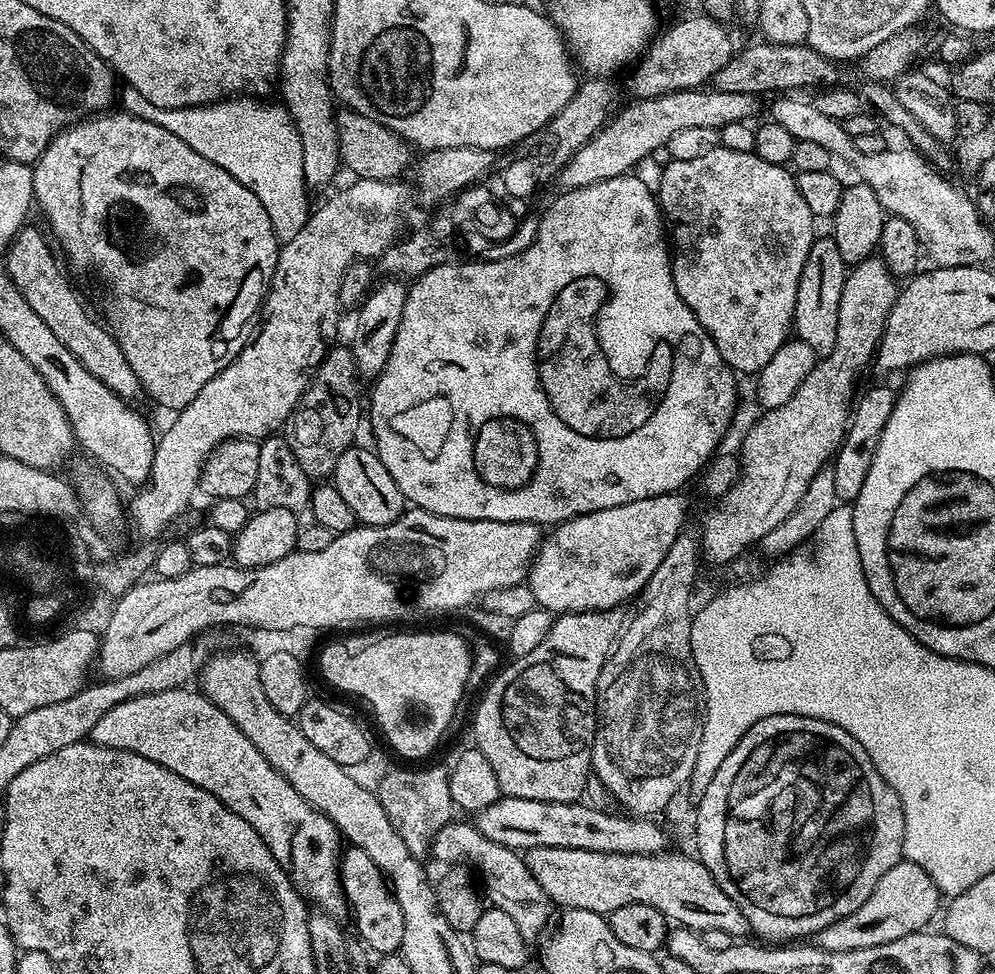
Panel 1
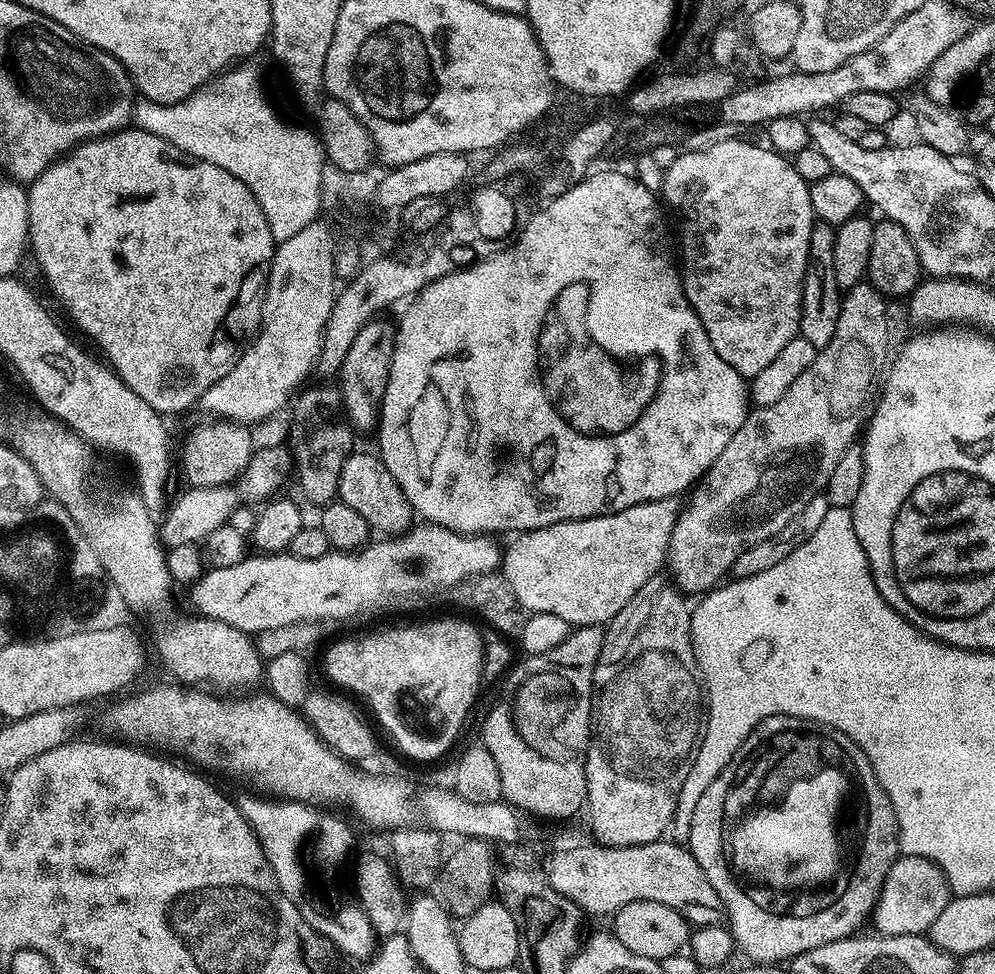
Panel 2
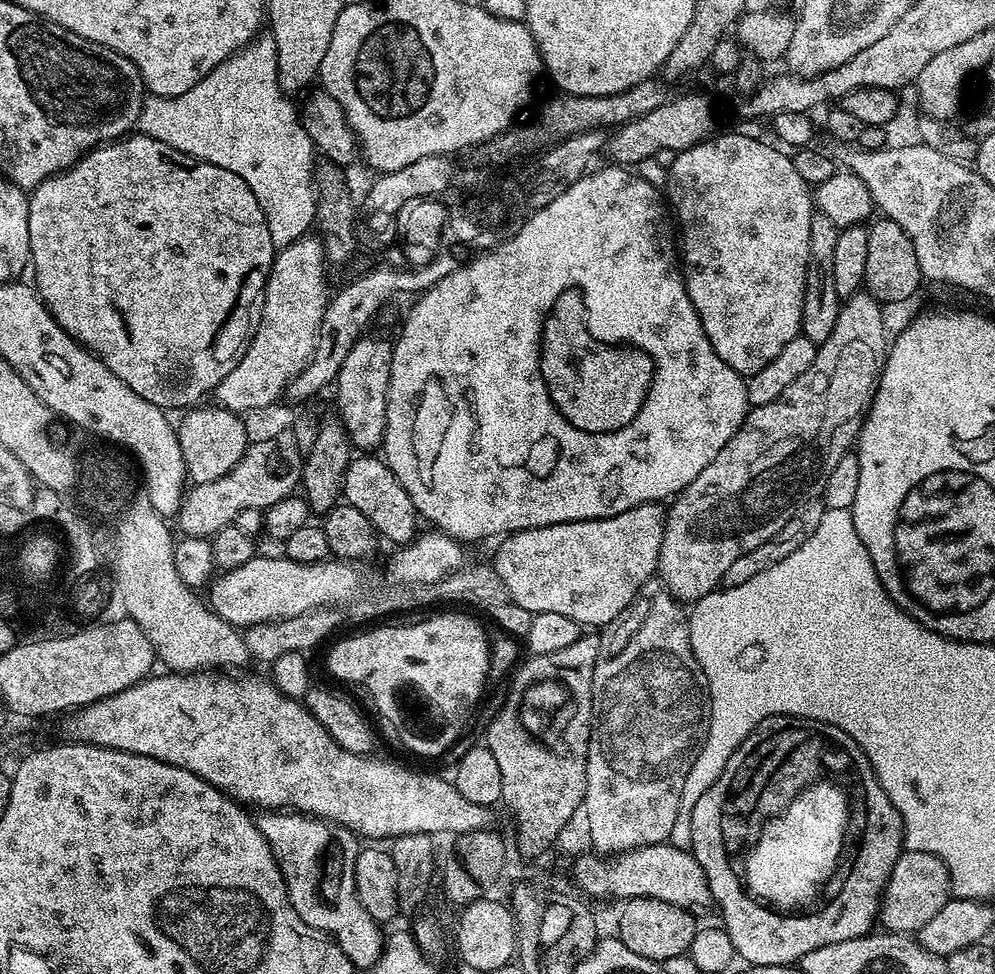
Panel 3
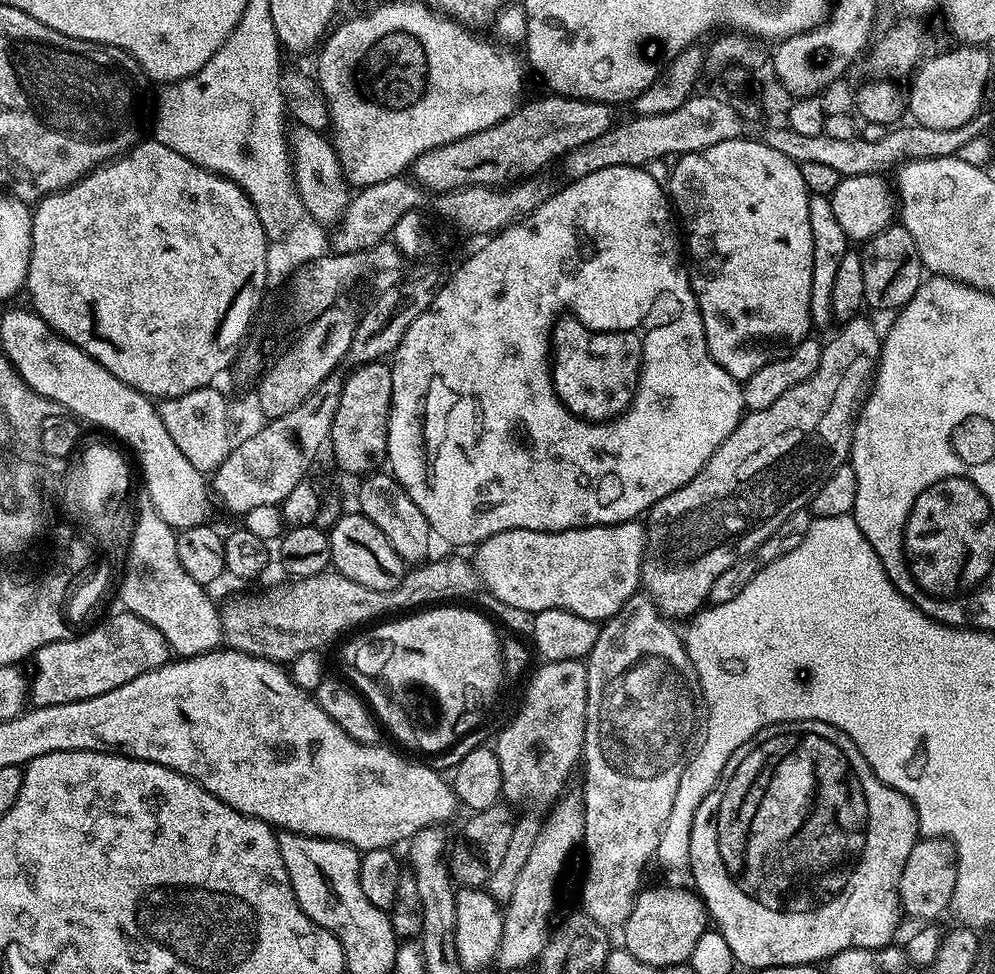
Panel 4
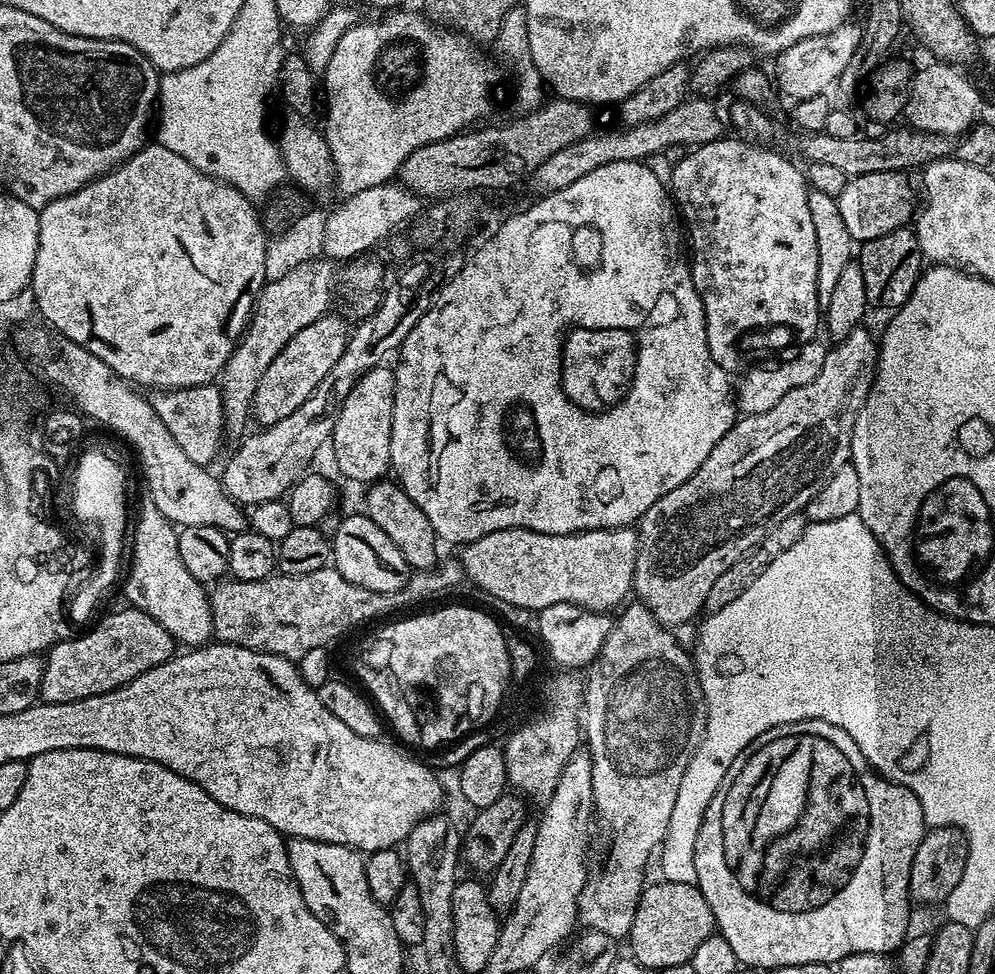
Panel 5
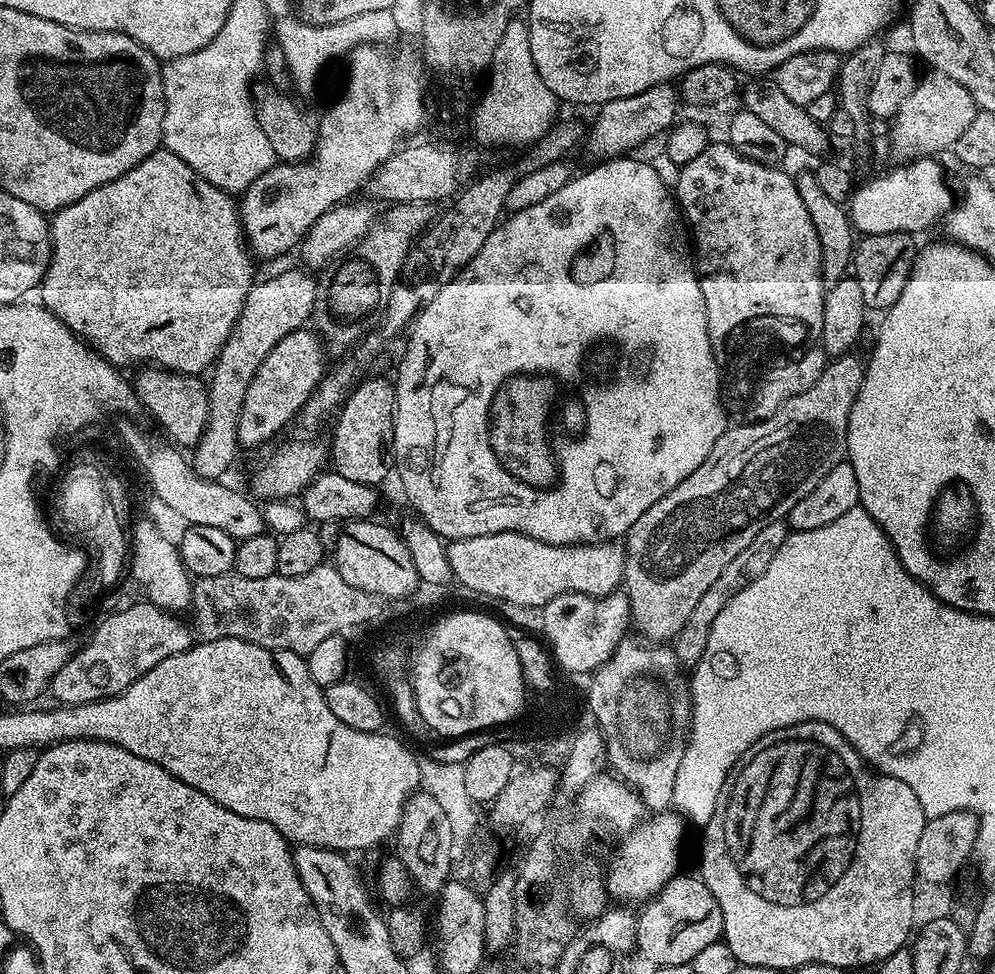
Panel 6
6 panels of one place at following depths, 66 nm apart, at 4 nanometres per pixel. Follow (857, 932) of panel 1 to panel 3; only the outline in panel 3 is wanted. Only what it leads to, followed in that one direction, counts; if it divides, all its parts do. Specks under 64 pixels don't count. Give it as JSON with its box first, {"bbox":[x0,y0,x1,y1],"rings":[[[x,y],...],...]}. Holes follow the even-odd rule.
{"bbox":[878,851,952,934],"rings":[[[901,851],[898,862],[894,862],[894,870],[888,879],[888,885],[884,888],[884,898],[878,913],[879,919],[882,924],[884,920],[883,927],[887,931],[897,934],[919,933],[920,928],[926,926],[926,922],[930,922],[930,918],[934,918],[938,910],[942,910],[942,906],[950,898],[951,891],[952,879],[948,876],[948,867],[938,857],[925,852]]]}

